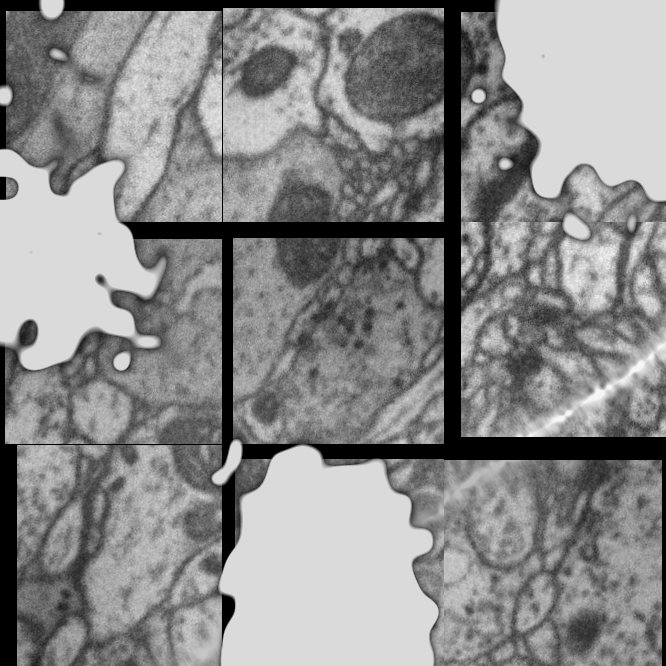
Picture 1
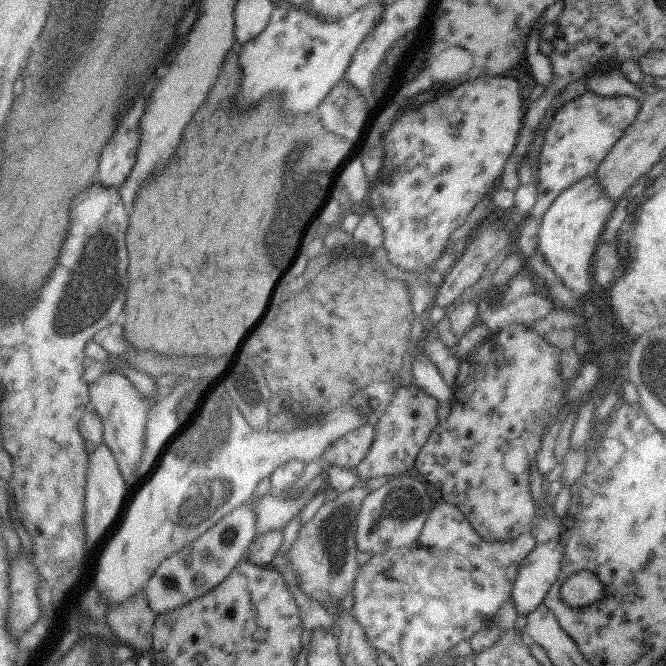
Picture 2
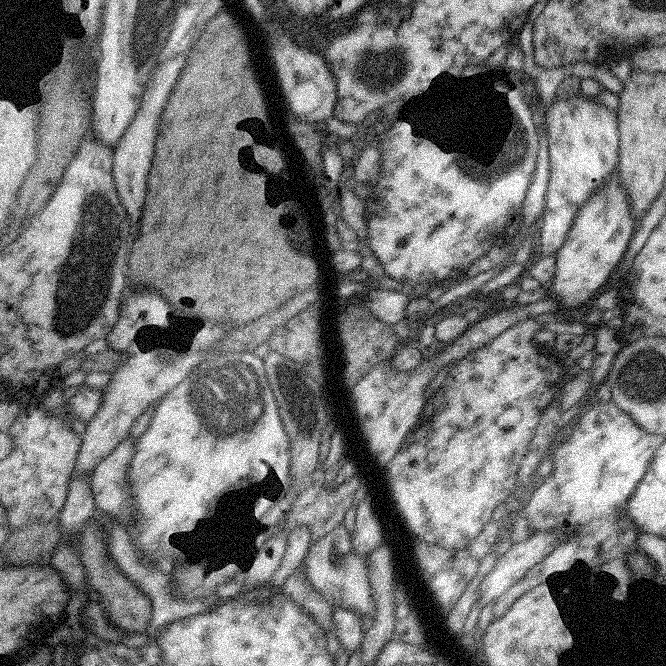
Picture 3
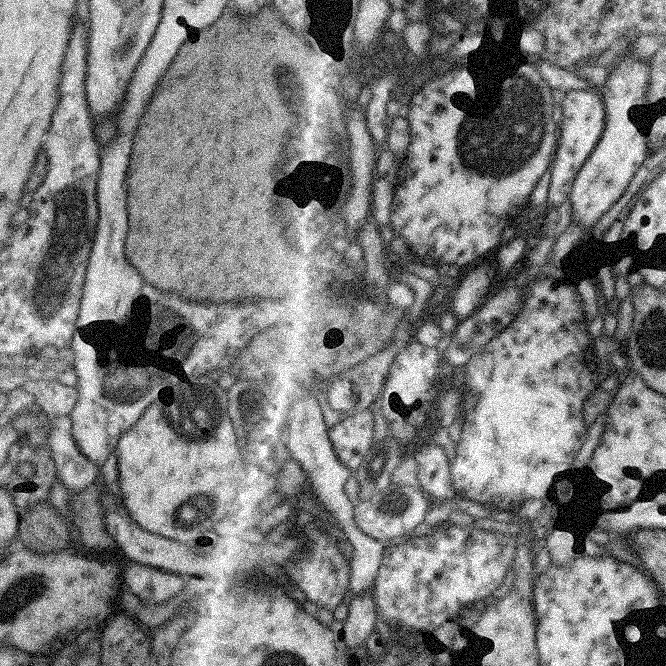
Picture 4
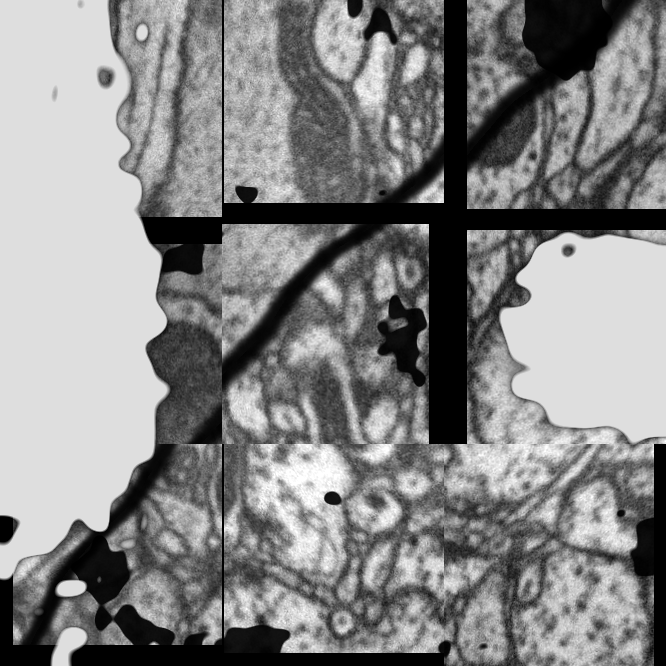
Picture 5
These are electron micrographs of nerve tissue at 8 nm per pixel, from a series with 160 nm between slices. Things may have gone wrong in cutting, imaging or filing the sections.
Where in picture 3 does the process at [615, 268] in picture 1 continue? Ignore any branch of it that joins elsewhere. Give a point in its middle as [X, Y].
[583, 266]

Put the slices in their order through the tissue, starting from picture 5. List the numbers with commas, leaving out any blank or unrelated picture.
5, 4, 3, 2, 1

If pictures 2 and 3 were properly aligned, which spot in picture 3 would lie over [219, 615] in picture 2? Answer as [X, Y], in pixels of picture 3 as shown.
[240, 626]

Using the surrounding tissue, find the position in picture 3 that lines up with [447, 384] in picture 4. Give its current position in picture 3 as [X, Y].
[409, 403]

